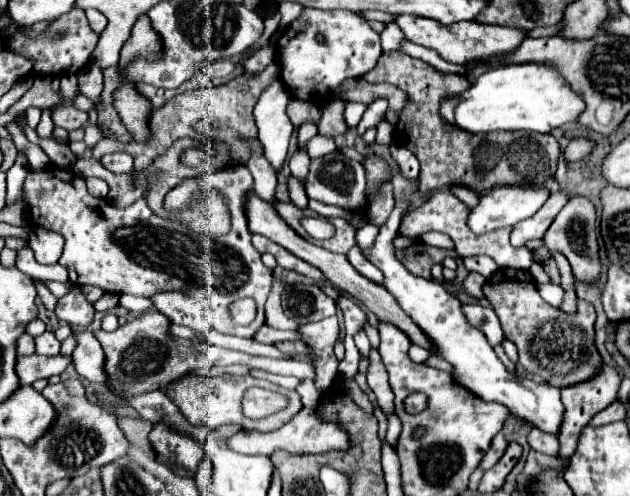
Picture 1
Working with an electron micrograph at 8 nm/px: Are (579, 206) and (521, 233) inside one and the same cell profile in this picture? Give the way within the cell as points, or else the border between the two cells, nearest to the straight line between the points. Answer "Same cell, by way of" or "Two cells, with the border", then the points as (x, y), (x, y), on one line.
Two cells, with the border (524, 247), (528, 241), (543, 238), (545, 232), (551, 227), (553, 220), (557, 217), (557, 214), (570, 202), (570, 197)

